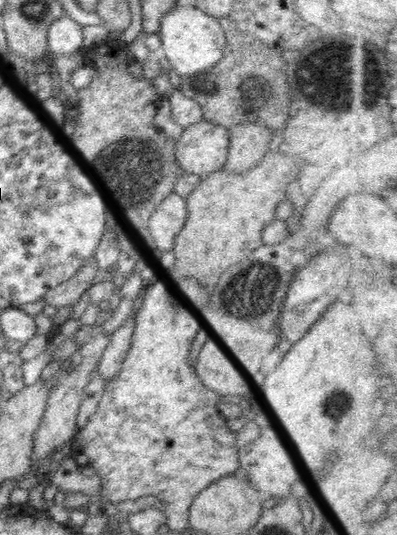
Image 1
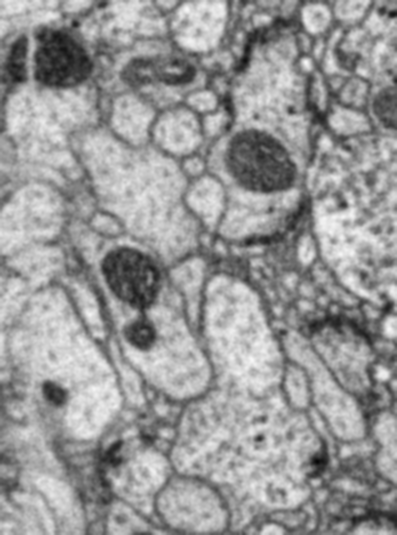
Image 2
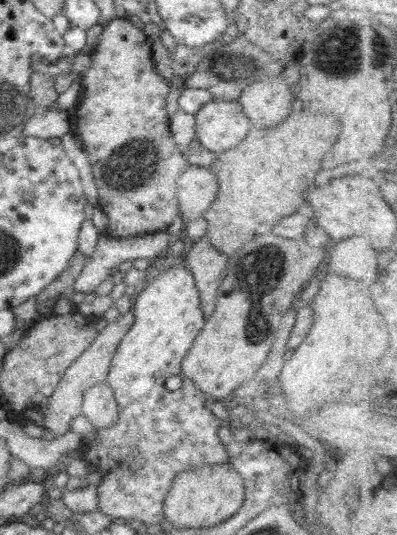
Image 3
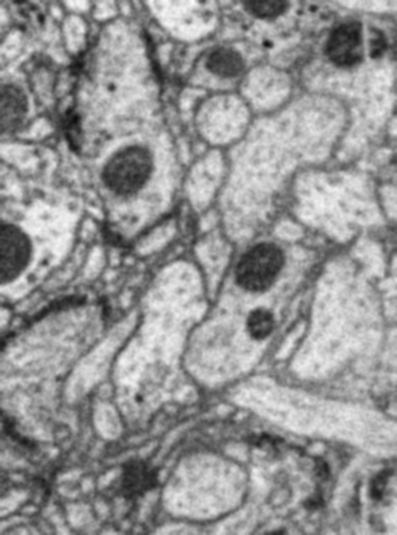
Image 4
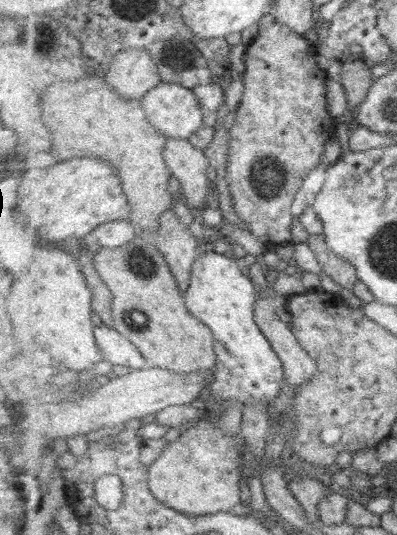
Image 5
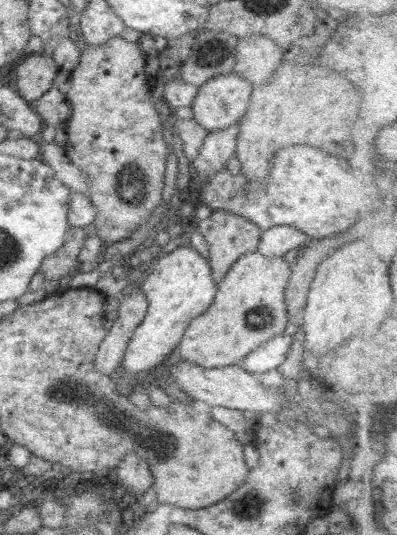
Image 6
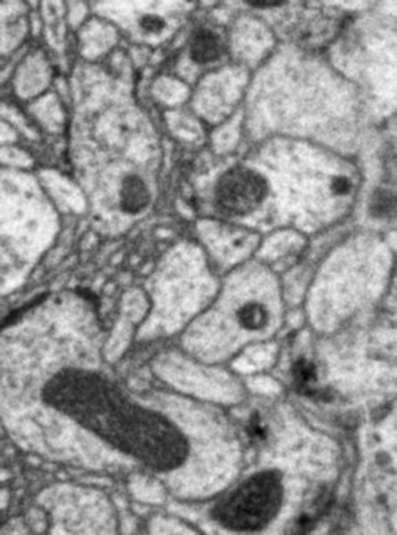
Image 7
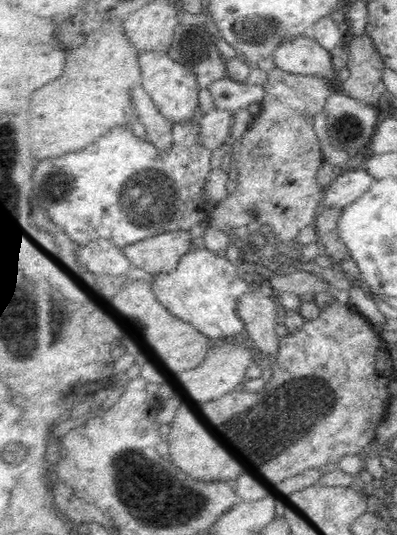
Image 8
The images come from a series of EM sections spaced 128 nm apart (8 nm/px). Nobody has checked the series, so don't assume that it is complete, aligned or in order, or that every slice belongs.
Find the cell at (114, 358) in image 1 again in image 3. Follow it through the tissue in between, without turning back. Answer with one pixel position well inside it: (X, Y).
(100, 407)

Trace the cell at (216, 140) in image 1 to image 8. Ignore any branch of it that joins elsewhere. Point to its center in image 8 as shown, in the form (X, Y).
(172, 88)

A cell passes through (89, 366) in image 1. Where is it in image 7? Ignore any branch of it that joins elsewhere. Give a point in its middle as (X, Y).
(134, 304)

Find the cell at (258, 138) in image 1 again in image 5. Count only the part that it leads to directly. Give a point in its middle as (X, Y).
(132, 73)

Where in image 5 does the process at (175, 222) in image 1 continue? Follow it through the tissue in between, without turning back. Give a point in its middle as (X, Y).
(186, 163)

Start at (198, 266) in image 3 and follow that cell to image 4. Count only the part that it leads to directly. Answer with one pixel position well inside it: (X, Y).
(214, 255)

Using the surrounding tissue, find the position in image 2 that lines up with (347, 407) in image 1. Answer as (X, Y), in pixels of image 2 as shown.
(39, 400)

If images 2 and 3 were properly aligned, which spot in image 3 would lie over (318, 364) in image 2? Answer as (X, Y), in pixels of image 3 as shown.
(78, 364)

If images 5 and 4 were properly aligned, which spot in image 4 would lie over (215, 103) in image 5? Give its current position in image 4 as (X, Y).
(181, 103)

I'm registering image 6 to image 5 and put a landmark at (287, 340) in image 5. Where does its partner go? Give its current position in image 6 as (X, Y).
(109, 340)

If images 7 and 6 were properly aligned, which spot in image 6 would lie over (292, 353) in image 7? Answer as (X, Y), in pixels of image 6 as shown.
(292, 353)

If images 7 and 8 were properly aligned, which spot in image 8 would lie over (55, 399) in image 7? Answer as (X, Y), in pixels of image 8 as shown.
(334, 405)

